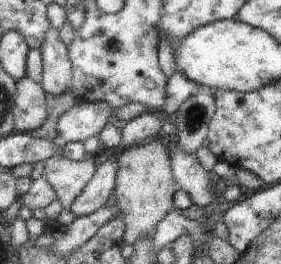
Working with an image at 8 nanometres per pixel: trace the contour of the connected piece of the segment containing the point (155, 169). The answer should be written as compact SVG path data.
M154 139L137 145L135 148L126 149L119 154L119 173L116 186L116 206L121 211L127 233L125 241L134 246L141 235L152 237L153 227L163 215L171 209L171 195L175 191L169 167L169 153L167 149Z

